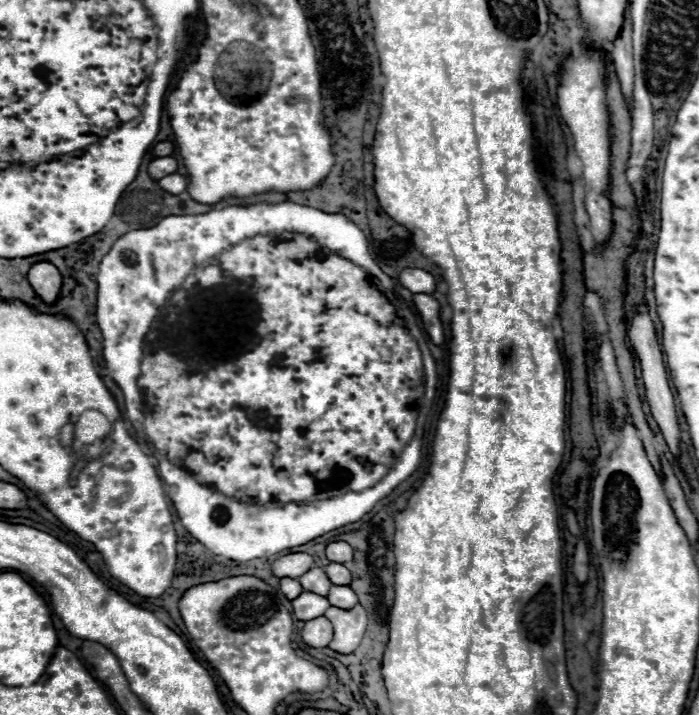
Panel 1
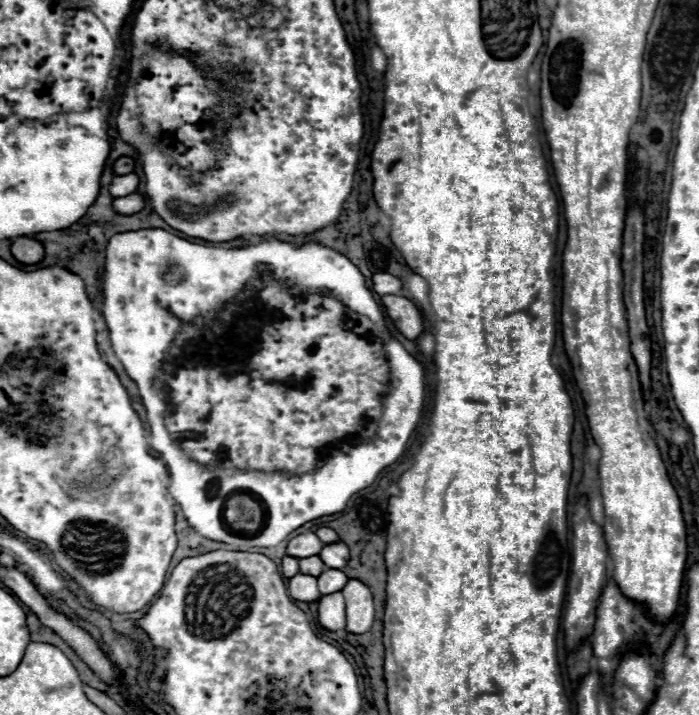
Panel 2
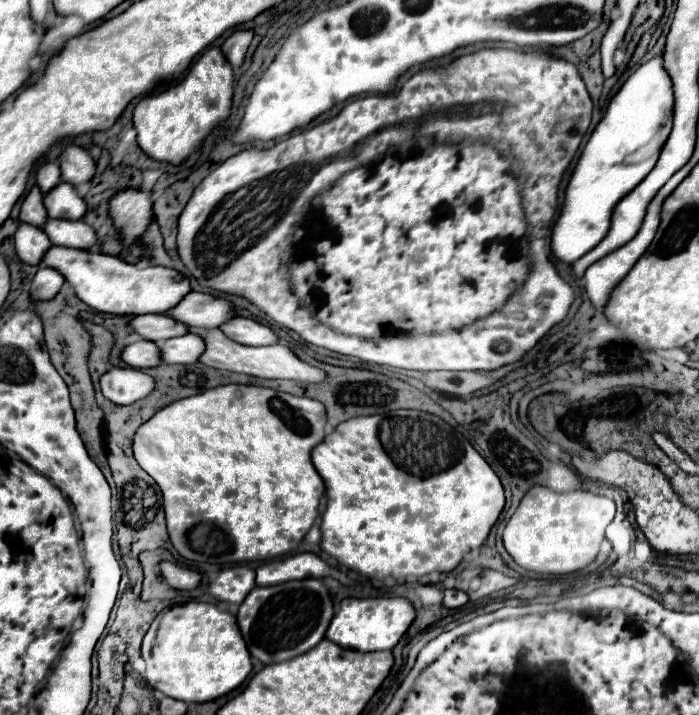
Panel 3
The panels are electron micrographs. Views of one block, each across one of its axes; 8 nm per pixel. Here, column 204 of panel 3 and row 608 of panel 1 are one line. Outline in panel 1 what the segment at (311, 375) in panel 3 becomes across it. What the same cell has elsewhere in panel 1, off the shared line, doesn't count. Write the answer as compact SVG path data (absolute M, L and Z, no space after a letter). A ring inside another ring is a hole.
M356 604L350 610L330 606L324 616L334 626L334 640L332 640L332 644L328 644L328 648L342 652L342 654L354 652L368 626L368 614L366 614L364 606Z

